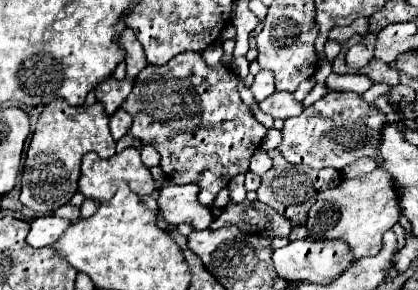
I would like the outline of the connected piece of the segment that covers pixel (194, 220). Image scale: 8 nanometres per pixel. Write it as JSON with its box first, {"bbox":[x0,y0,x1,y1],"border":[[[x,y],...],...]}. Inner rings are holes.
{"bbox":[158,182,216,230],"border":[[[166,182],[158,194],[158,214],[172,226],[188,222],[194,230],[206,230],[216,220],[212,210],[200,206],[196,200],[198,188],[194,184],[178,186],[174,182]]]}

